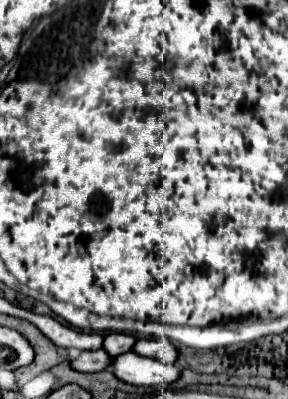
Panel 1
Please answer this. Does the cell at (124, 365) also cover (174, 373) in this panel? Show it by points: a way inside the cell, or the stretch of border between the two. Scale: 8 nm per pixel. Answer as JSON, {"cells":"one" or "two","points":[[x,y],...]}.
{"cells":"one","points":[[129,367]]}

